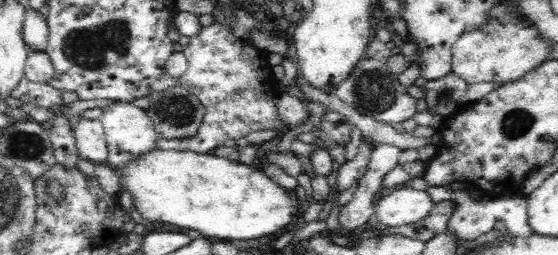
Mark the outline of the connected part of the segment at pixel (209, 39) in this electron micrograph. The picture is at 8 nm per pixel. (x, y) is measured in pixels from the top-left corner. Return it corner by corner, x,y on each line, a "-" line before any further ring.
213,22
207,27
202,27
201,32
196,37
191,37
189,45
184,47
182,53
188,61
188,68
177,80
185,89
197,96
205,106
206,112
203,121
192,138
165,139
157,138
155,150
165,149
169,151
194,151
195,153
211,154
212,151
223,144
227,139
239,139
245,137
253,131
267,131
273,127
279,127
283,121
279,118
276,98
280,96
277,90
277,80
272,74
273,67
268,62
269,52
255,46
255,42
247,39
241,41
234,37
232,31
227,26

